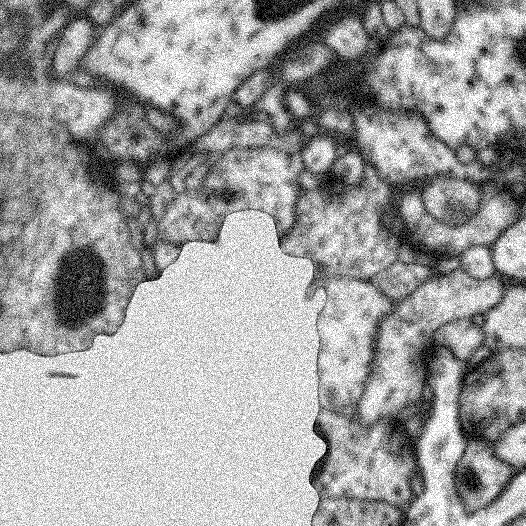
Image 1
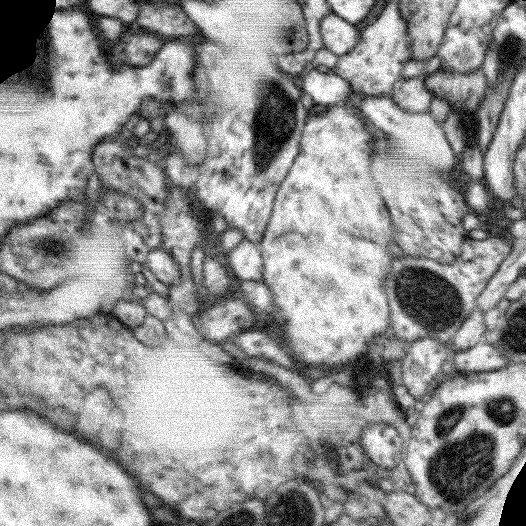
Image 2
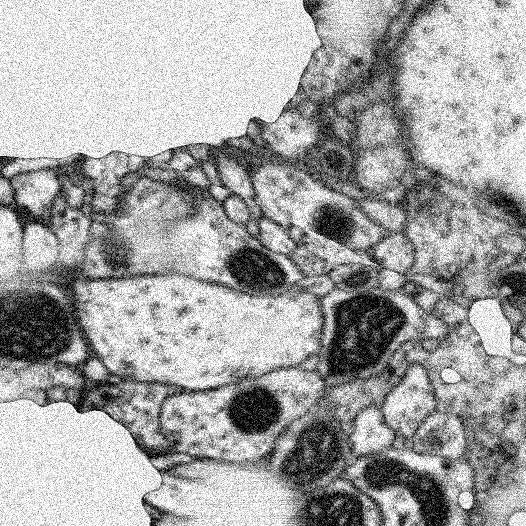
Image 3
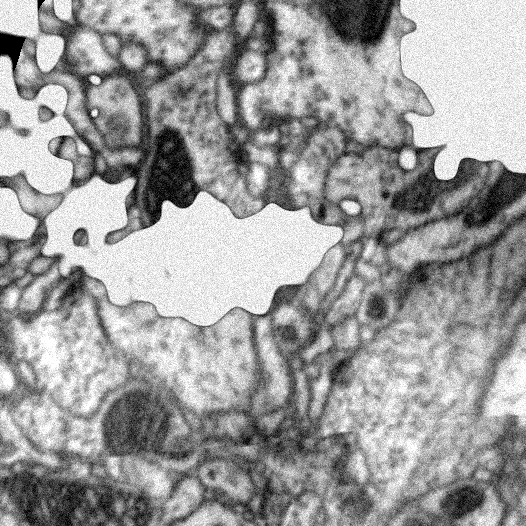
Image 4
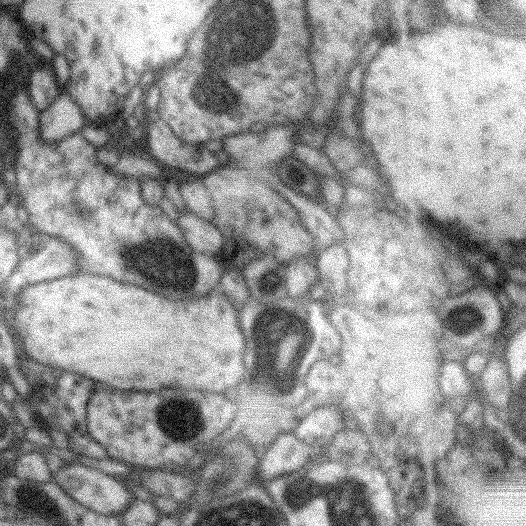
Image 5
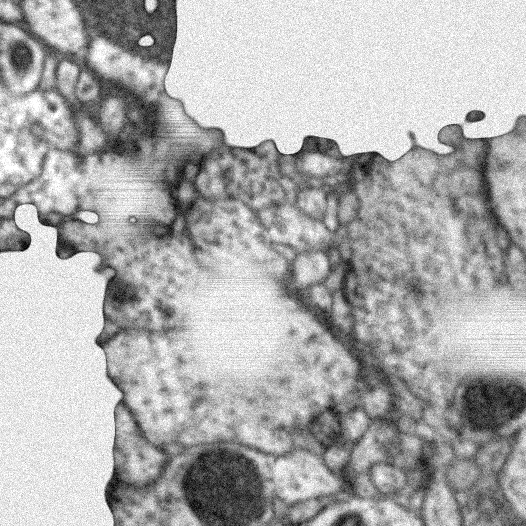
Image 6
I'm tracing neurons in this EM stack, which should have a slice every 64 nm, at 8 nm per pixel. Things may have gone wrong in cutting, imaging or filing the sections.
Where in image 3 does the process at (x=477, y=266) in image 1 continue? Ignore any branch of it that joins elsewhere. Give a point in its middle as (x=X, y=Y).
(x=40, y=248)

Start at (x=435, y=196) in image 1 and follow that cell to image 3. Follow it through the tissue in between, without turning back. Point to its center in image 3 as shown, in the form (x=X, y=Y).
(x=34, y=191)

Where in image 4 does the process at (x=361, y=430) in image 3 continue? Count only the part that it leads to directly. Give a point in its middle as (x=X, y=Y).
(x=187, y=495)

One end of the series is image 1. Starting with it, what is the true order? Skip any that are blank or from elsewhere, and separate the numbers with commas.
1, 6, 2, 4, 5, 3

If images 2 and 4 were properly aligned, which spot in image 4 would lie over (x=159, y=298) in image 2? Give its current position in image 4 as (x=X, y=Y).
(x=351, y=281)

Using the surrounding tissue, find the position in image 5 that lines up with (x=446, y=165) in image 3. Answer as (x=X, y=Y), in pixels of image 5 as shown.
(x=392, y=193)

